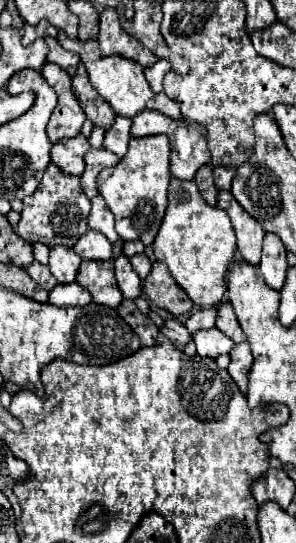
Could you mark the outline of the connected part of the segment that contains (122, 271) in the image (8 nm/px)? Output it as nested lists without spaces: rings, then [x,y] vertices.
[[[120,252],[114,258],[114,266],[116,266],[116,280],[118,280],[118,286],[120,286],[122,294],[124,294],[124,298],[140,296],[140,278],[132,270],[130,258],[126,258],[124,252]]]

